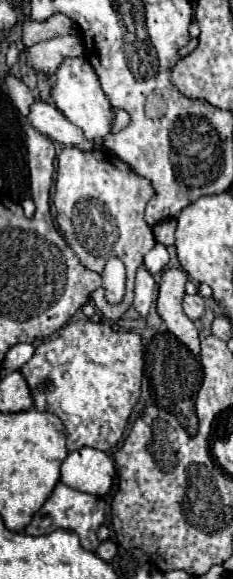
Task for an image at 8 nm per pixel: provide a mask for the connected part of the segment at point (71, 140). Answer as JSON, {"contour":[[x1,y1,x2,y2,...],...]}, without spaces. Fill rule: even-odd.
{"contour":[[35,101,29,109,29,115,27,115,27,121,31,127,35,127,39,133,43,133,45,137,57,141,57,143,63,143,63,145,73,145,81,151,91,151,91,149,99,149,99,145,83,139,83,133,65,119,65,115,45,103,45,101]]}

